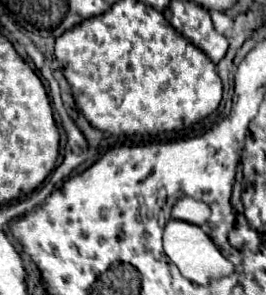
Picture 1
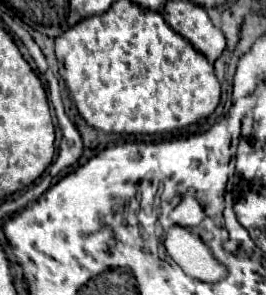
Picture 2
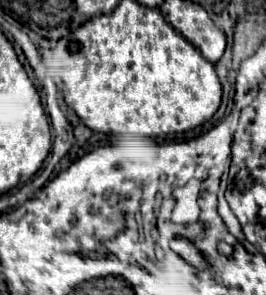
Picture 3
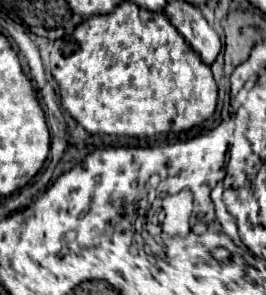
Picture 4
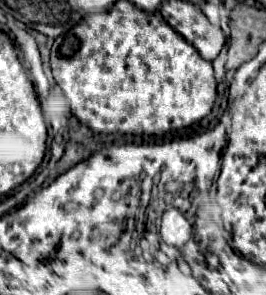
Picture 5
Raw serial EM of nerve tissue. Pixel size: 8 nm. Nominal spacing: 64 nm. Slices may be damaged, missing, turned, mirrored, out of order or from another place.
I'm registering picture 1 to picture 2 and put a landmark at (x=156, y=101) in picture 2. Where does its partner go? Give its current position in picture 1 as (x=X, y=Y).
(x=159, y=101)

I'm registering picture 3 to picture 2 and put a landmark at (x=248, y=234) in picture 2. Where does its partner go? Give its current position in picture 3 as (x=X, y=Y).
(x=249, y=230)

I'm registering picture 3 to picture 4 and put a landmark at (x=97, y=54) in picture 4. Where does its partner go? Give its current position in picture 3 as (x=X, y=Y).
(x=103, y=52)

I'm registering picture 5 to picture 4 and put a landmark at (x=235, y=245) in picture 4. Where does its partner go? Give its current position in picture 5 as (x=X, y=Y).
(x=232, y=247)

